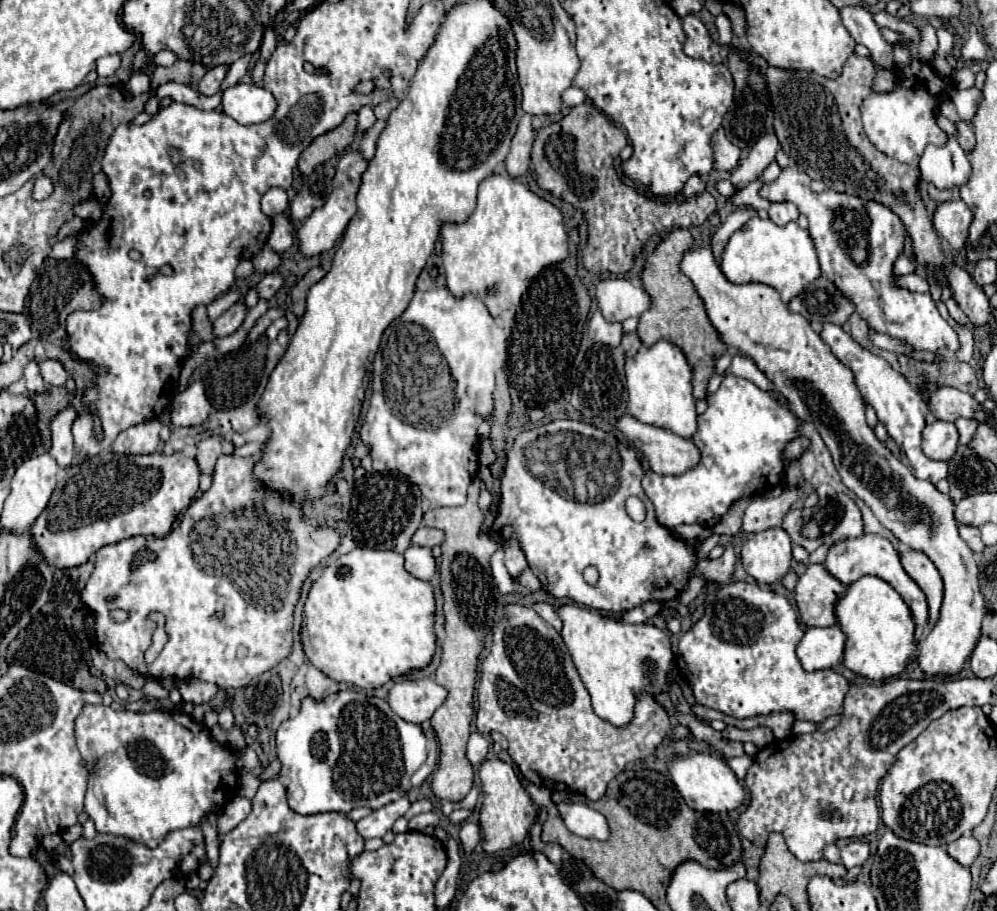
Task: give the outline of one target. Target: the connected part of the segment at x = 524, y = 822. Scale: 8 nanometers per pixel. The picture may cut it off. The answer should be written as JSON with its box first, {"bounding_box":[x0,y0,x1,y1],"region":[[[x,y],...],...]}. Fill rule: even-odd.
{"bounding_box":[479,758,537,854],"region":[[[499,758],[485,760],[479,768],[479,778],[483,786],[483,808],[479,812],[479,824],[483,830],[483,850],[493,854],[521,844],[535,822],[537,808],[531,796],[527,794],[525,786],[521,784],[519,776],[515,774],[513,766],[501,762]]]}

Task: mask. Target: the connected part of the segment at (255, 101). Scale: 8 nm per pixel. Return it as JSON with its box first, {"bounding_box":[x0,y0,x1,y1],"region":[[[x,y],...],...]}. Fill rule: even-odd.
{"bounding_box":[223,84,277,124],"region":[[[235,84],[223,92],[223,112],[239,124],[259,124],[273,118],[277,110],[275,96],[255,84]]]}

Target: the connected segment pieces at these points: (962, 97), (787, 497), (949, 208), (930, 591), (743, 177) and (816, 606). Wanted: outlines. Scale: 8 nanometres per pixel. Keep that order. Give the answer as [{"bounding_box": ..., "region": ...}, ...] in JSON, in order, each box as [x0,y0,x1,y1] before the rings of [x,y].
[{"bounding_box":[953,88,981,122],"region":[[[969,88],[969,90],[957,90],[953,92],[953,104],[957,108],[957,114],[961,120],[965,122],[971,122],[973,116],[977,114],[977,108],[981,104],[981,92],[977,88]]]},{"bounding_box":[741,486,803,534],"region":[[[791,486],[791,488],[785,488],[783,494],[777,498],[771,498],[771,500],[755,498],[745,510],[741,532],[755,534],[767,528],[777,528],[783,516],[789,512],[789,508],[797,502],[801,494],[803,494],[803,488]]]},{"bounding_box":[933,200,973,252],"region":[[[951,200],[939,204],[933,216],[933,224],[937,232],[951,244],[953,250],[963,252],[969,236],[969,226],[973,222],[973,212],[963,200]]]},{"bounding_box":[901,552,943,628],"region":[[[901,552],[901,564],[905,572],[915,580],[915,584],[925,592],[929,604],[929,626],[933,628],[939,620],[939,610],[943,602],[943,580],[935,564],[923,552]]]},{"bounding_box":[731,132,779,190],"region":[[[767,132],[763,138],[759,138],[759,142],[753,146],[753,150],[749,152],[749,156],[739,164],[737,170],[731,172],[731,182],[735,184],[737,190],[745,188],[747,184],[755,182],[757,176],[769,166],[769,162],[775,158],[775,152],[779,148],[779,140],[775,136],[775,132]]]},{"bounding_box":[795,564,845,628],"region":[[[821,564],[809,566],[795,588],[801,623],[809,628],[837,626],[835,604],[845,596],[845,590]]]}]

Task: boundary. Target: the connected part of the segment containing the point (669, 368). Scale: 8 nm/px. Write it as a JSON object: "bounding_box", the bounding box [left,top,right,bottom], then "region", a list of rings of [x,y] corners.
{"bounding_box":[625,340,697,438],"region":[[[659,340],[645,350],[645,346],[625,362],[627,374],[627,410],[633,418],[643,424],[659,426],[679,434],[681,438],[691,438],[697,432],[697,412],[693,398],[693,370],[687,362],[683,350],[669,340]]]}

